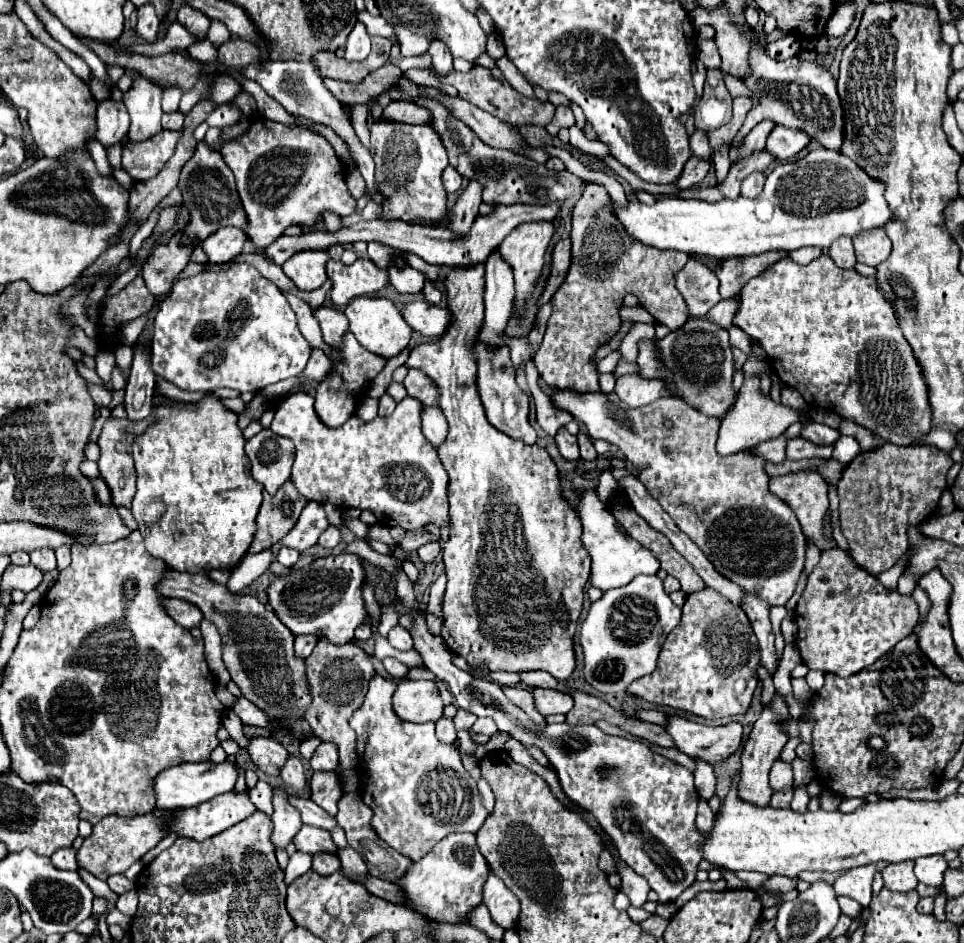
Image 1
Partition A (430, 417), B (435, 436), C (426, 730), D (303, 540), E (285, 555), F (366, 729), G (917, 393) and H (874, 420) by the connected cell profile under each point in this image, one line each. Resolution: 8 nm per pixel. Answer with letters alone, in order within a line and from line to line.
A B
C F
D
E
G H

